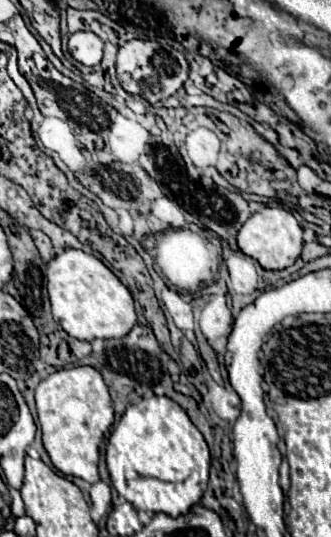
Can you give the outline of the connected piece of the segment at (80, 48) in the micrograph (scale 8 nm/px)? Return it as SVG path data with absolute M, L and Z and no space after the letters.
M79 31L71 34L67 49L75 61L79 61L81 65L87 65L87 67L99 65L103 59L103 41L93 33Z

